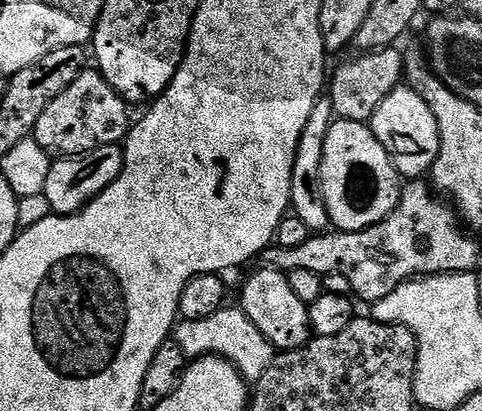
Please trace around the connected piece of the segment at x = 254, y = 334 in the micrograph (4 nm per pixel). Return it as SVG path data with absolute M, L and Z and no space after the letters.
M224 306L210 318L180 319L173 332L173 340L189 358L219 356L222 360L228 360L248 382L259 380L261 374L269 370L277 355L277 350L271 345L269 338L265 338L265 334L261 334L261 330L257 330L257 326L249 322L249 318L238 306Z

